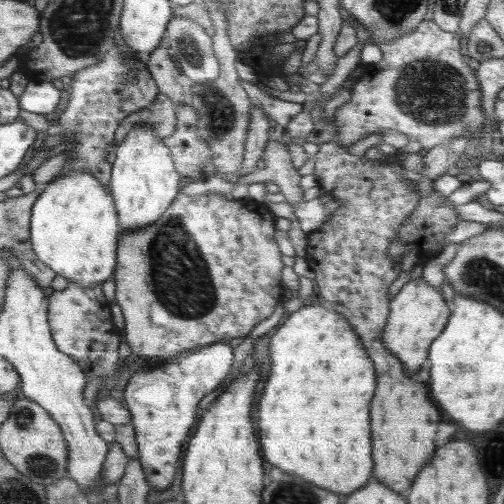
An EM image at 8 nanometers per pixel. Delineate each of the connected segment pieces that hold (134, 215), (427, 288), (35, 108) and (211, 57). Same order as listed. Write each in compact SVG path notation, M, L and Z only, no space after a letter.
M139 122L115 147L113 180L109 182L122 233L132 233L155 224L180 192L180 176L166 144L152 126Z
M423 277L397 286L390 299L390 313L381 335L381 344L390 350L406 370L406 376L418 374L420 366L427 365L428 351L432 342L441 334L451 315L446 304L447 291L440 292Z
M30 79L20 96L22 110L34 114L49 114L57 111L63 91L58 90L51 82L37 82Z
M173 16L166 26L166 34L162 39L168 43L168 53L180 64L182 74L190 78L200 88L205 83L210 83L219 75L219 62L214 54L212 38L204 28L191 18Z

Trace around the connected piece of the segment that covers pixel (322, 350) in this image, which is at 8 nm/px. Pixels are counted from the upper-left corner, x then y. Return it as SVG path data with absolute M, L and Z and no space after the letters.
M314 298L311 304L304 304L296 312L289 314L288 319L278 326L276 334L272 336L269 343L268 352L270 352L270 370L268 370L268 376L266 376L266 382L264 382L264 390L262 390L262 396L258 398L256 404L256 430L258 432L258 440L260 440L260 446L262 446L262 456L268 464L280 468L284 474L290 474L290 476L296 476L296 478L302 478L304 482L310 482L318 488L324 488L328 492L334 492L334 494L352 494L352 490L358 490L362 488L364 484L371 482L370 474L372 474L372 448L370 448L370 400L374 396L374 386L376 386L376 380L374 380L374 368L372 368L372 362L370 358L366 358L366 354L362 352L364 346L357 344L357 338L355 331L350 327L350 322L338 314L334 310L328 310L324 304Z

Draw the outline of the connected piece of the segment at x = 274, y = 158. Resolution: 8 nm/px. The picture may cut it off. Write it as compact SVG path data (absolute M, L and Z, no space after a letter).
M278 141L268 142L263 152L265 167L256 169L250 175L242 176L239 183L249 185L256 182L274 182L284 194L285 202L296 207L304 203L300 187L301 176L292 165L290 153L286 146Z

